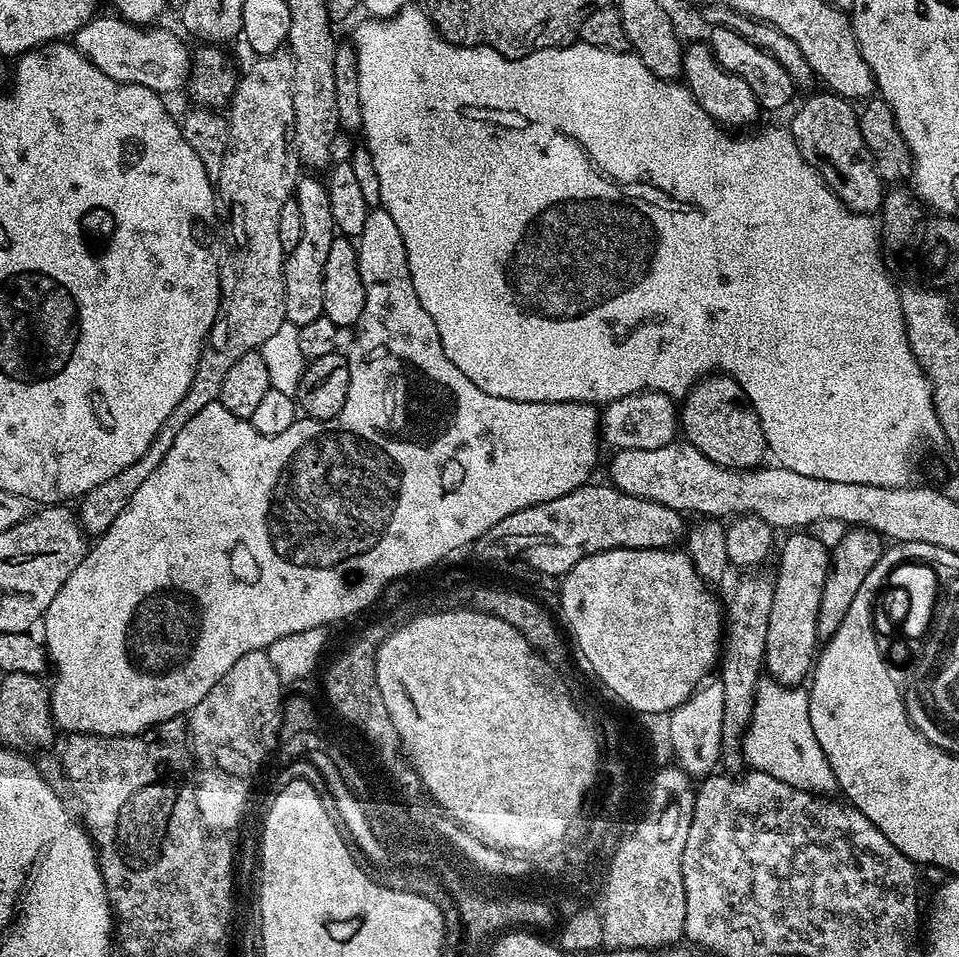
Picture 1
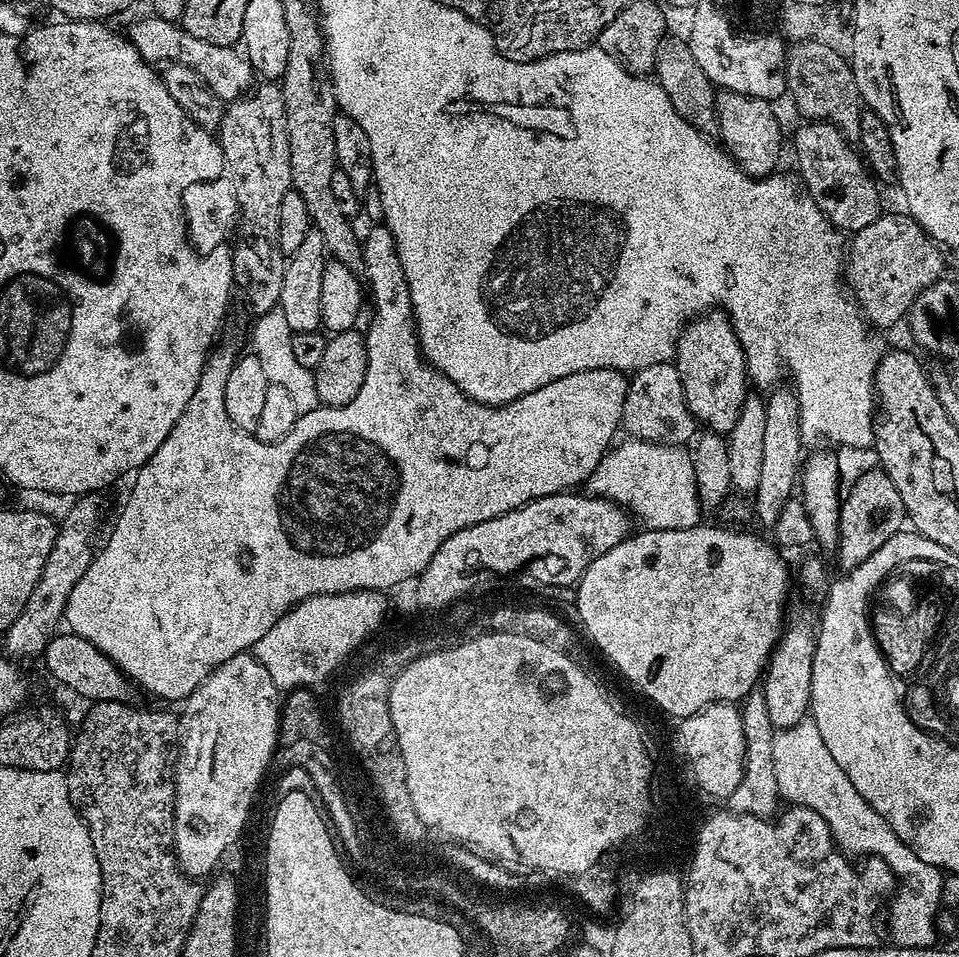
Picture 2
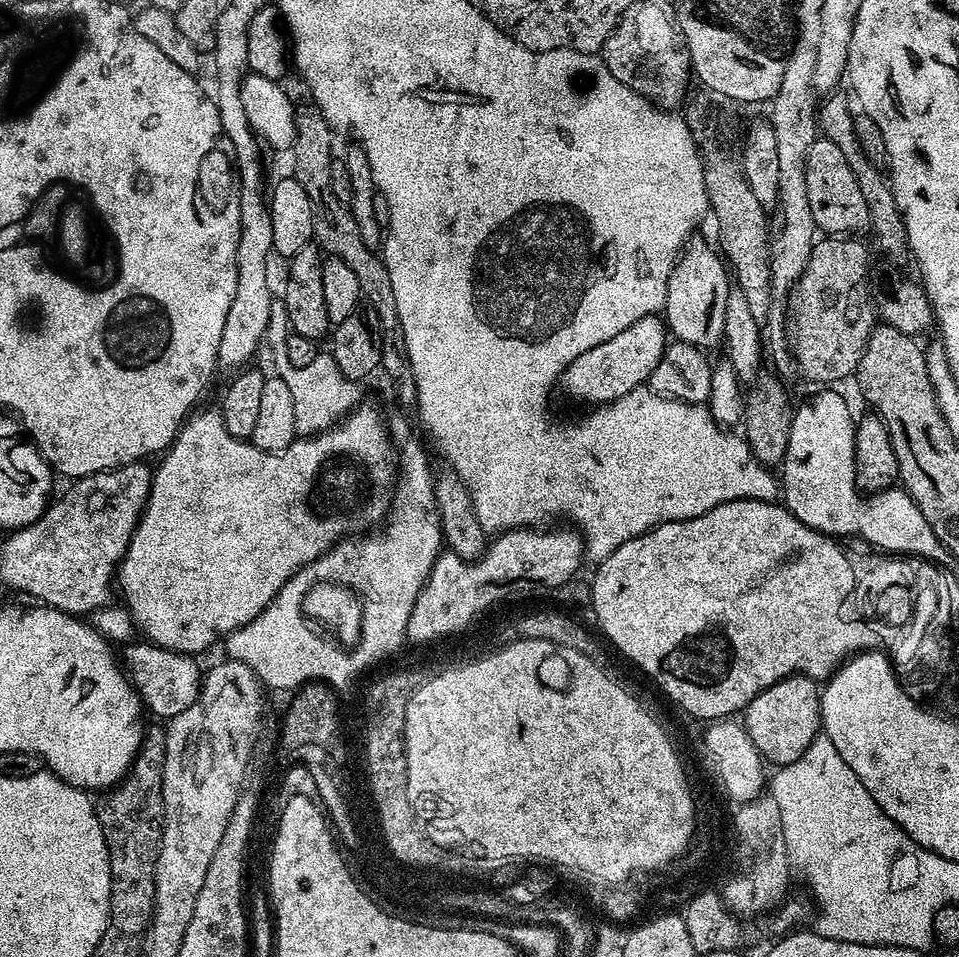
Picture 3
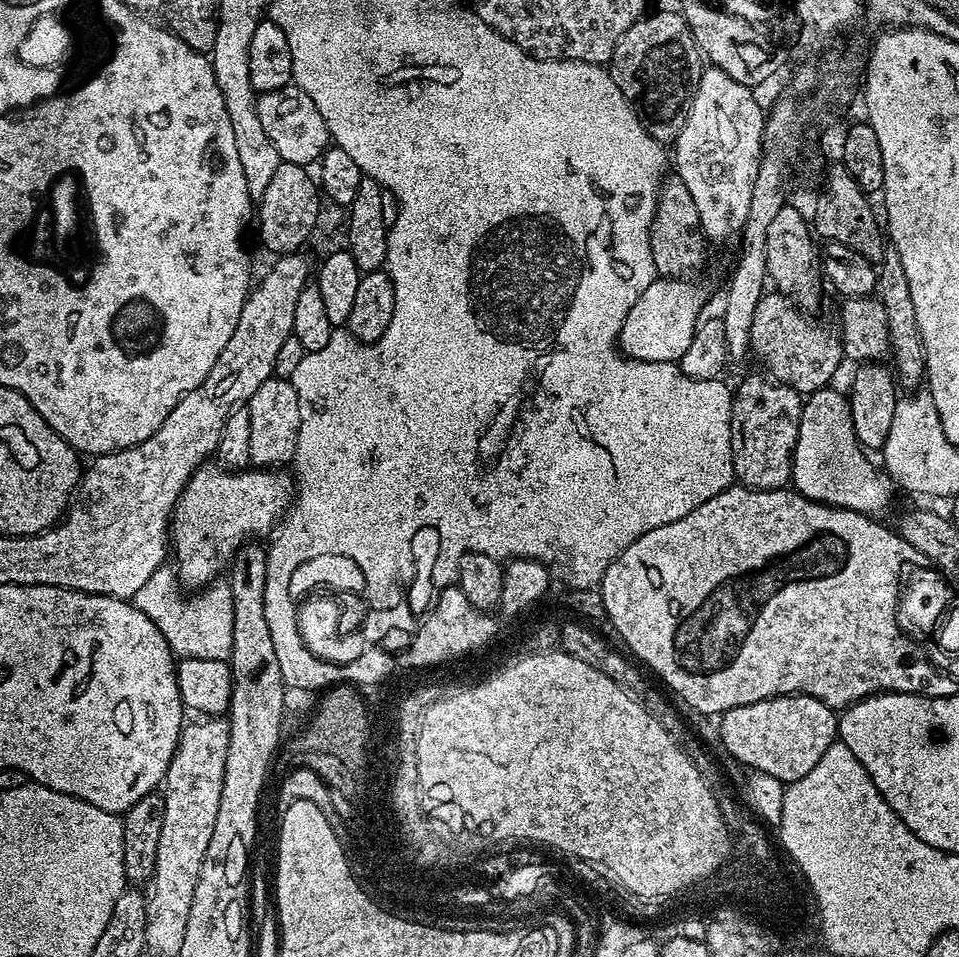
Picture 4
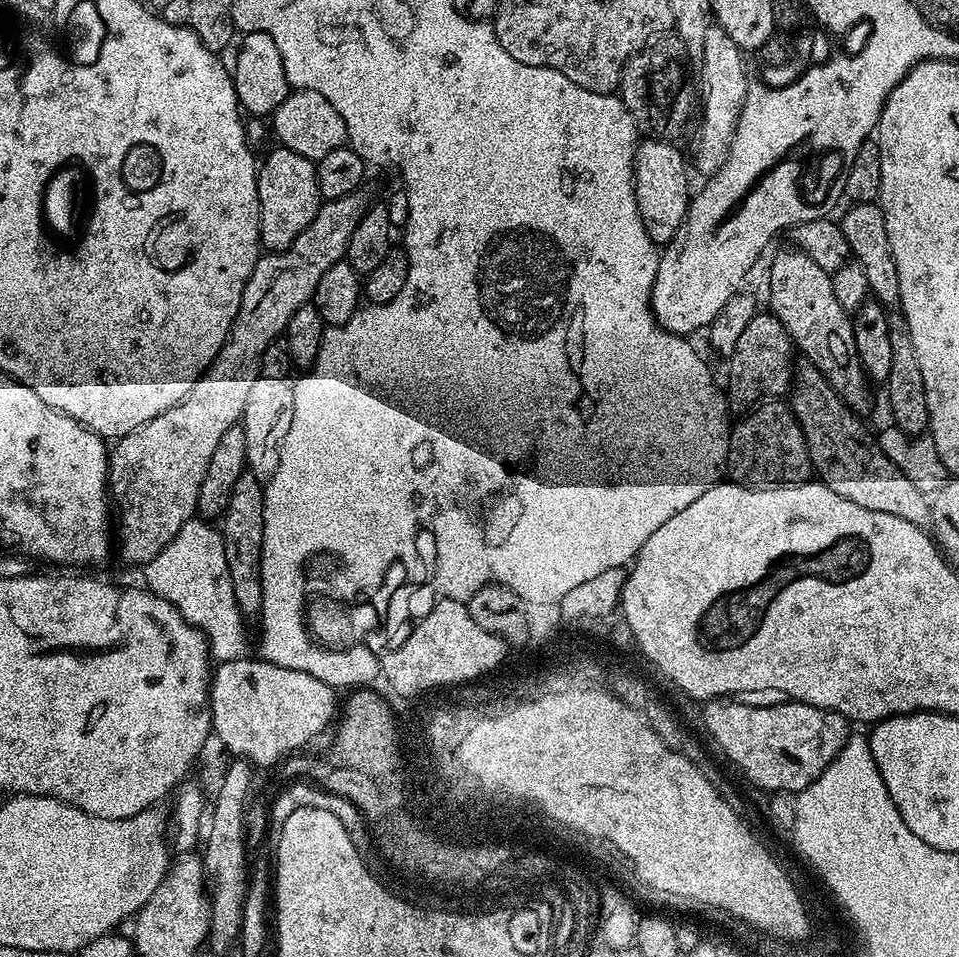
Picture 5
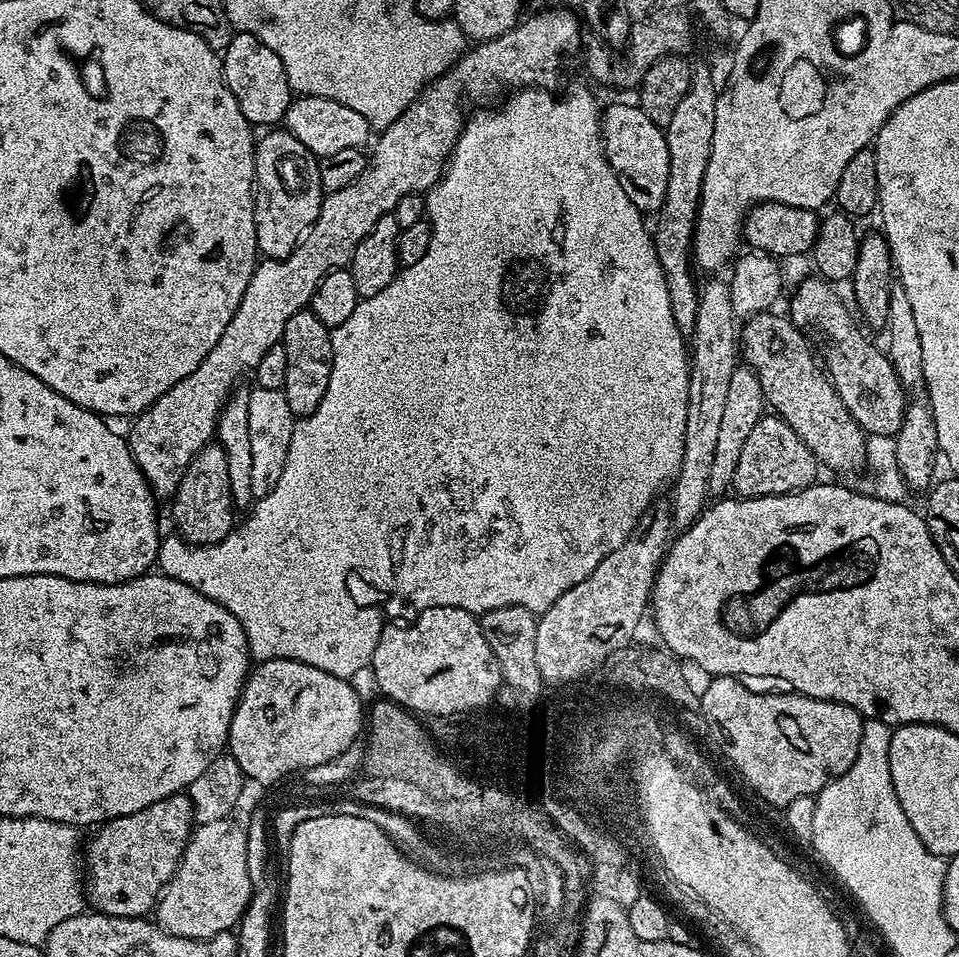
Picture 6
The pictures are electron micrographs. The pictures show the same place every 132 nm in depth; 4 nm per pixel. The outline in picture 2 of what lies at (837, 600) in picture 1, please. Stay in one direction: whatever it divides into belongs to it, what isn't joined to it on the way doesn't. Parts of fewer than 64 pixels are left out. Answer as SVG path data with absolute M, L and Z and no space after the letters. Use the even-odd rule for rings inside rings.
M873 466L864 472L848 488L840 501L840 517L838 518L837 542L834 549L836 560L841 569L859 568L871 561L872 555L883 544L898 534L906 524L906 513L902 494L894 490L894 482L885 474L884 469Z

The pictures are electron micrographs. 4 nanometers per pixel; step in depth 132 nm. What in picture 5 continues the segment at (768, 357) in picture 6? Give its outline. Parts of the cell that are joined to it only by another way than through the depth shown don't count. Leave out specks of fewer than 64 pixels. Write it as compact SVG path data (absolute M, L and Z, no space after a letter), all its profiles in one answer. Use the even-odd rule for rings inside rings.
M804 362L801 365L794 376L790 407L806 438L808 456L819 483L834 490L838 498L854 502L854 506L866 506L866 510L878 510L882 514L894 514L894 518L906 518L906 522L927 525L929 497L902 474L900 467L883 453L872 436L868 437L860 421L863 419L840 399L827 378L812 364Z

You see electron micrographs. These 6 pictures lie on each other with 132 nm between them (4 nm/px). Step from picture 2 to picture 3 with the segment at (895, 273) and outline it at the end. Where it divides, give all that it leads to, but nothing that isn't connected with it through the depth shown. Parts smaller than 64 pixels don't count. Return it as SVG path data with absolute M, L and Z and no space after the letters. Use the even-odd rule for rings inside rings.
M820 238L812 248L810 262L806 262L806 270L798 278L798 282L792 286L791 292L786 297L786 308L790 313L790 347L794 357L795 367L808 380L813 380L816 386L832 386L835 380L844 380L855 373L858 362L868 345L868 339L873 328L878 324L878 313L870 299L870 284L868 288L868 248L860 241L860 238Z

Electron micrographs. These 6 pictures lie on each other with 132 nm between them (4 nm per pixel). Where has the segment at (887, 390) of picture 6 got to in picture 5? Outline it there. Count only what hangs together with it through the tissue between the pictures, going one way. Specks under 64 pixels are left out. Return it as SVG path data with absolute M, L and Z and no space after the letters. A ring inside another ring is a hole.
M791 250L792 252L780 252L772 260L772 269L768 272L768 304L772 315L782 322L784 329L791 336L793 345L804 351L803 359L822 373L830 382L832 389L838 393L840 399L857 414L864 411L872 404L872 392L868 376L858 358L858 350L854 346L854 334L852 333L852 316L845 308L838 306L838 298L834 298L834 286L829 273L818 266L805 252Z

